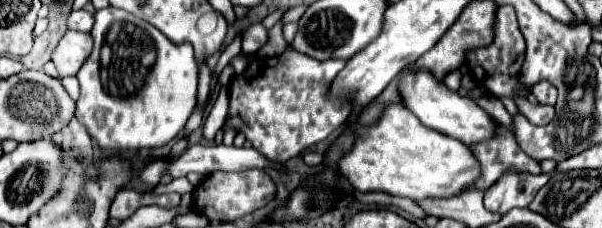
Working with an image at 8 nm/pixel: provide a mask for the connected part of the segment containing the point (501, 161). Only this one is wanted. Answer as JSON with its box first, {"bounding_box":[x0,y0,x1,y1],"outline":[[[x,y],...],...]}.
{"bounding_box":[470,125,540,189],"outline":[[[500,125],[500,133],[492,137],[492,141],[484,141],[480,145],[470,145],[472,155],[480,161],[480,181],[472,185],[472,189],[488,189],[506,169],[524,169],[528,173],[540,173],[540,163],[532,161],[522,149],[516,147],[512,133]]]}

